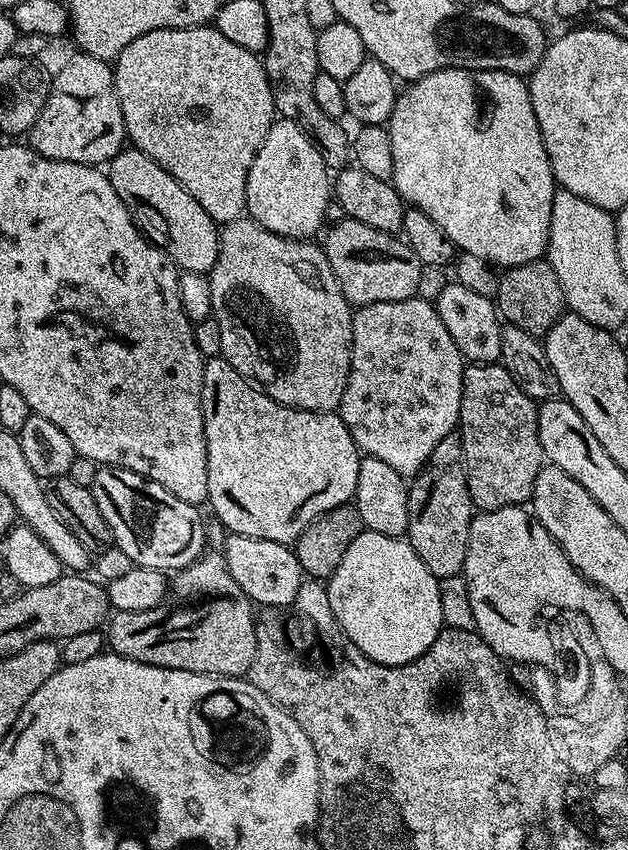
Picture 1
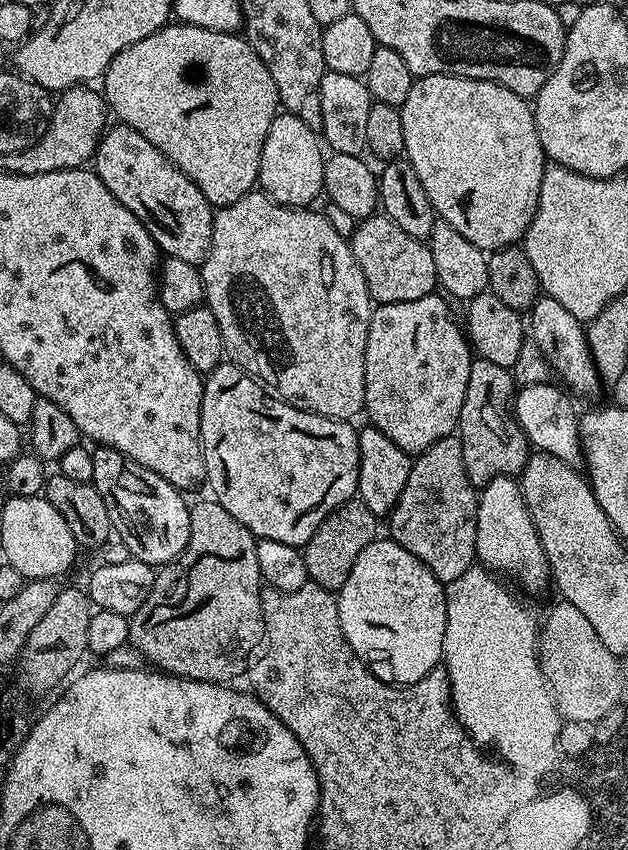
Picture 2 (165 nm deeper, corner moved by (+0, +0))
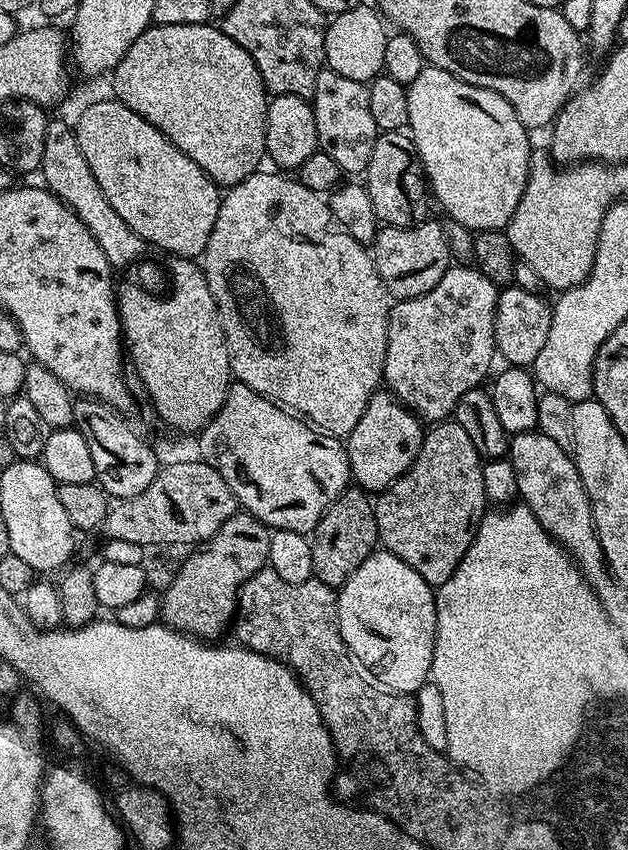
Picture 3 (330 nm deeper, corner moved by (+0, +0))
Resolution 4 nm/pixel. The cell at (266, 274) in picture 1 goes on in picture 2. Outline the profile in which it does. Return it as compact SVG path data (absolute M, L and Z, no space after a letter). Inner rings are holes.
M253 190L247 192L238 202L225 208L216 208L212 218L212 245L208 257L204 260L200 273L204 279L204 299L206 306L218 318L218 326L222 334L222 342L227 359L243 368L249 376L256 377L261 384L267 386L279 399L293 404L307 412L325 416L331 420L351 421L352 416L364 412L366 398L366 338L370 330L370 318L374 301L366 286L366 278L358 266L352 253L352 245L334 226L330 226L327 215L323 211L312 212L311 207L287 208L274 202L263 192Z

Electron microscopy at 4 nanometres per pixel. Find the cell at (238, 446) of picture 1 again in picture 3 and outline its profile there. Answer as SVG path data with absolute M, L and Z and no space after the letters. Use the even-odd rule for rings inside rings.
M236 382L228 390L228 397L218 414L199 433L200 452L205 464L209 464L230 486L236 495L236 503L243 511L261 520L269 530L277 532L303 532L311 534L324 512L349 487L348 449L339 436L331 436L281 408L265 396L260 396L250 386Z

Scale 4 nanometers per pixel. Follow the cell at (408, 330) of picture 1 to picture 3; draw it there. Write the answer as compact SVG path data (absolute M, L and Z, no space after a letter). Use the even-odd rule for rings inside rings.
M450 266L446 270L446 274L442 274L442 278L426 294L415 296L409 300L396 300L391 305L388 313L388 341L386 342L383 383L386 385L387 391L397 396L411 412L415 412L420 417L421 421L439 422L449 419L455 413L462 394L466 394L466 390L471 388L479 388L485 383L483 380L487 378L488 371L492 368L492 359L496 360L498 356L495 344L495 314L500 291L497 284L490 282L490 278L486 278L486 274L482 274L475 266Z

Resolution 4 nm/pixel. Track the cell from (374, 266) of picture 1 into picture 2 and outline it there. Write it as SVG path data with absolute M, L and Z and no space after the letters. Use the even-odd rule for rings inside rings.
M365 216L352 231L350 243L354 258L366 278L366 286L377 305L414 302L414 298L431 296L437 291L431 247L423 240L410 238L406 230L394 226L389 216Z

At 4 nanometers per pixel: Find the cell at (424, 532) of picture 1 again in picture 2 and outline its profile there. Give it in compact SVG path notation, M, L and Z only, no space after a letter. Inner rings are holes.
M453 434L434 442L434 446L419 453L412 461L410 478L406 478L406 490L398 498L398 502L386 517L387 535L402 550L410 550L418 562L422 562L438 578L443 585L454 582L461 574L466 574L477 563L476 535L478 534L478 499L477 489L466 474L466 466L462 462L462 442L459 435Z

